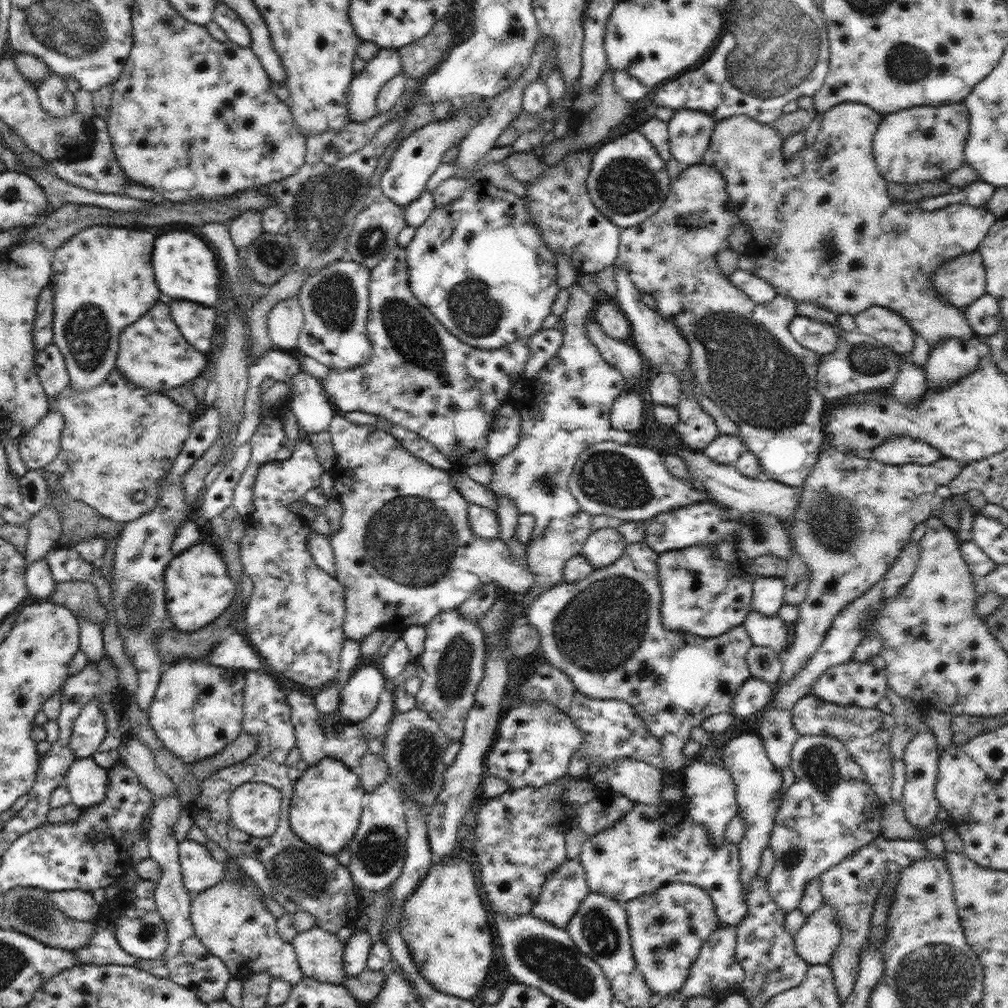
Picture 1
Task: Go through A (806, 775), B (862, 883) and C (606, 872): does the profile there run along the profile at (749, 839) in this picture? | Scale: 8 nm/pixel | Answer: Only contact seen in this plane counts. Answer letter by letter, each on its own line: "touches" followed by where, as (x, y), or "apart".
A: touches (774, 818)
B: apart
C: touches (740, 867)

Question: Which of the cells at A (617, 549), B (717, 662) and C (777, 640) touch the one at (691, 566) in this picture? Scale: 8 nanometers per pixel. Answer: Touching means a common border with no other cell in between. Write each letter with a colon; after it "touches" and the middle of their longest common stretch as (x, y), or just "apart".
A: apart
B: touches (660, 601)
C: touches (745, 616)

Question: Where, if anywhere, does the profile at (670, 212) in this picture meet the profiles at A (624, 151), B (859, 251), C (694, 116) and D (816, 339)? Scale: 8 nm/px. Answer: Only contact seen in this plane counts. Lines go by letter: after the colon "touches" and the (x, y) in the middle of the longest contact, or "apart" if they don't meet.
A: touches (654, 211)
B: touches (724, 188)
C: touches (694, 163)
D: touches (798, 341)

